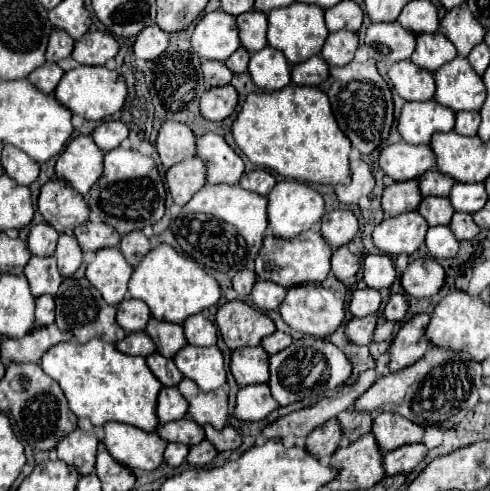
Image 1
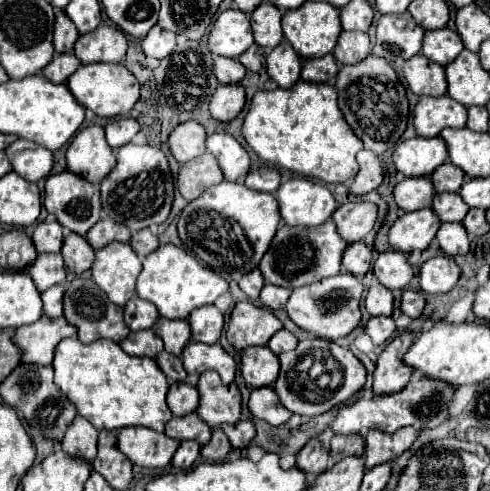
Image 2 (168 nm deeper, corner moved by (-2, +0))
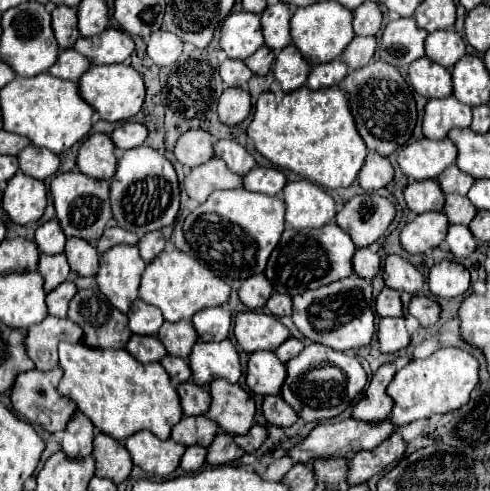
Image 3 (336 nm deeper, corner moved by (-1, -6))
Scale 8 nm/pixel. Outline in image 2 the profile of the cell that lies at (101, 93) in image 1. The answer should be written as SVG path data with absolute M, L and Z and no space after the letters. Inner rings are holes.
M106 62L84 64L68 78L66 86L84 108L92 110L96 116L102 116L102 118L114 118L130 112L136 100L140 98L140 84L126 70L124 64L106 64Z

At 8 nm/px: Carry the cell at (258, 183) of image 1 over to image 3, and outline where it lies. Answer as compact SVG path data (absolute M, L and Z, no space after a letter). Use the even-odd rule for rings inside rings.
M255 166L243 180L243 188L251 192L263 192L269 196L281 194L285 184L287 178L279 168L261 168L261 166Z

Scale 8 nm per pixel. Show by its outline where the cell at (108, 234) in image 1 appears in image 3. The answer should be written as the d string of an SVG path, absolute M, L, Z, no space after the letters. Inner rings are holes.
M115 226L115 228L107 228L107 230L103 232L103 236L101 236L99 242L97 242L97 252L103 254L105 250L109 250L109 248L113 248L113 246L117 246L117 244L131 244L131 246L135 246L137 242L139 242L137 234Z

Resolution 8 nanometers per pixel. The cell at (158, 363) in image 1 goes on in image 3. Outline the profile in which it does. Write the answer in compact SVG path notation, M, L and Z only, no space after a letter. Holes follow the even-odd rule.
M167 354L167 356L161 360L161 364L163 364L163 368L167 370L167 374L171 376L171 382L173 382L175 386L191 378L189 364L187 364L187 360L183 360L183 358L169 356L169 354Z

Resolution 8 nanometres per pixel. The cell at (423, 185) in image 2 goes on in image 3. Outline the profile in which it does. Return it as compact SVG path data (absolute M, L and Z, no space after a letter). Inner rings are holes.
M429 180L429 182L411 182L405 188L405 202L407 206L421 214L421 212L439 212L443 210L445 204L445 194L439 188L437 180Z

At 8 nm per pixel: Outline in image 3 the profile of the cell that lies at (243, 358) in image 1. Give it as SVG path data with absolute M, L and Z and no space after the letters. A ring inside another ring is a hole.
M253 352L247 364L247 386L261 396L279 394L287 378L285 364L273 352Z

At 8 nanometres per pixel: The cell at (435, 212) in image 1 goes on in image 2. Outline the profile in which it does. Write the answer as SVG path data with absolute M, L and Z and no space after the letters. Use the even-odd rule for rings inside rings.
M444 192L444 194L434 196L432 210L440 218L440 222L462 222L462 218L468 212L468 206L464 204L464 200L458 194Z

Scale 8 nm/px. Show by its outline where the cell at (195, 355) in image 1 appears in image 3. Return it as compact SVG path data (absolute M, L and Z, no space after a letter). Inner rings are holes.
M229 340L223 342L197 342L189 356L193 382L209 384L215 378L227 378L237 382L241 376L241 362L235 346Z

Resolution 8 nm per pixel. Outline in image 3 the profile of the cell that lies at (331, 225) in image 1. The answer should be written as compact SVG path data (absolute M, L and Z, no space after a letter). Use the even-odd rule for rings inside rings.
M365 192L365 194L357 194L353 196L349 202L345 202L343 210L335 216L337 224L353 238L357 248L365 248L371 246L373 242L377 242L385 230L389 228L389 224L395 218L395 204L383 196L379 196L377 192Z

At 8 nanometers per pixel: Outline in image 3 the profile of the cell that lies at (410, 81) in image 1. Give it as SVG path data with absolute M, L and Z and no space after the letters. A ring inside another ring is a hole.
M427 56L409 66L409 78L413 88L425 98L447 98L453 94L451 72L441 64L431 62Z

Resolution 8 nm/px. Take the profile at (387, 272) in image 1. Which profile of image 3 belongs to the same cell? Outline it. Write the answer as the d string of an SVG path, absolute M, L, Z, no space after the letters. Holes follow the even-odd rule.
M393 254L385 260L385 286L397 292L417 294L425 284L423 274L405 258Z

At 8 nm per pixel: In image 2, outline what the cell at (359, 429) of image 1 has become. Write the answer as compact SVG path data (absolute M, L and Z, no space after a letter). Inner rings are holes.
M362 434L334 436L330 442L330 456L332 456L332 462L338 462L346 456L362 456L364 448L366 448L366 444L364 444Z

